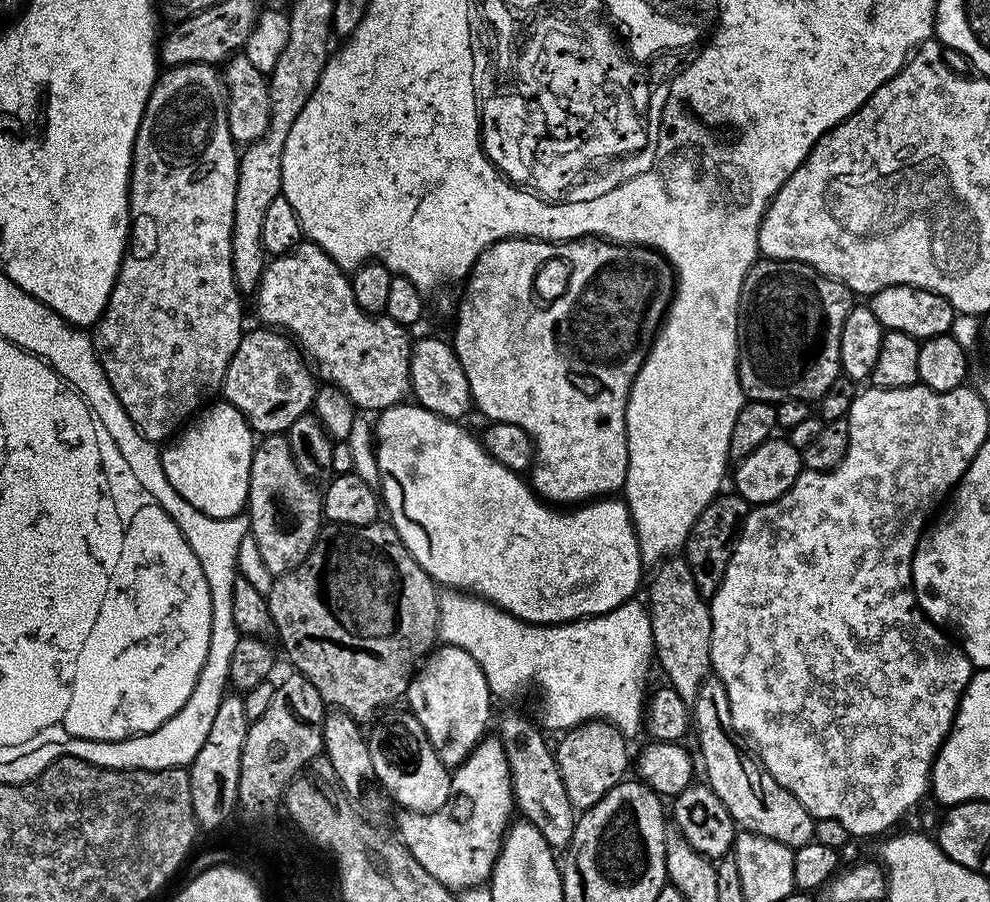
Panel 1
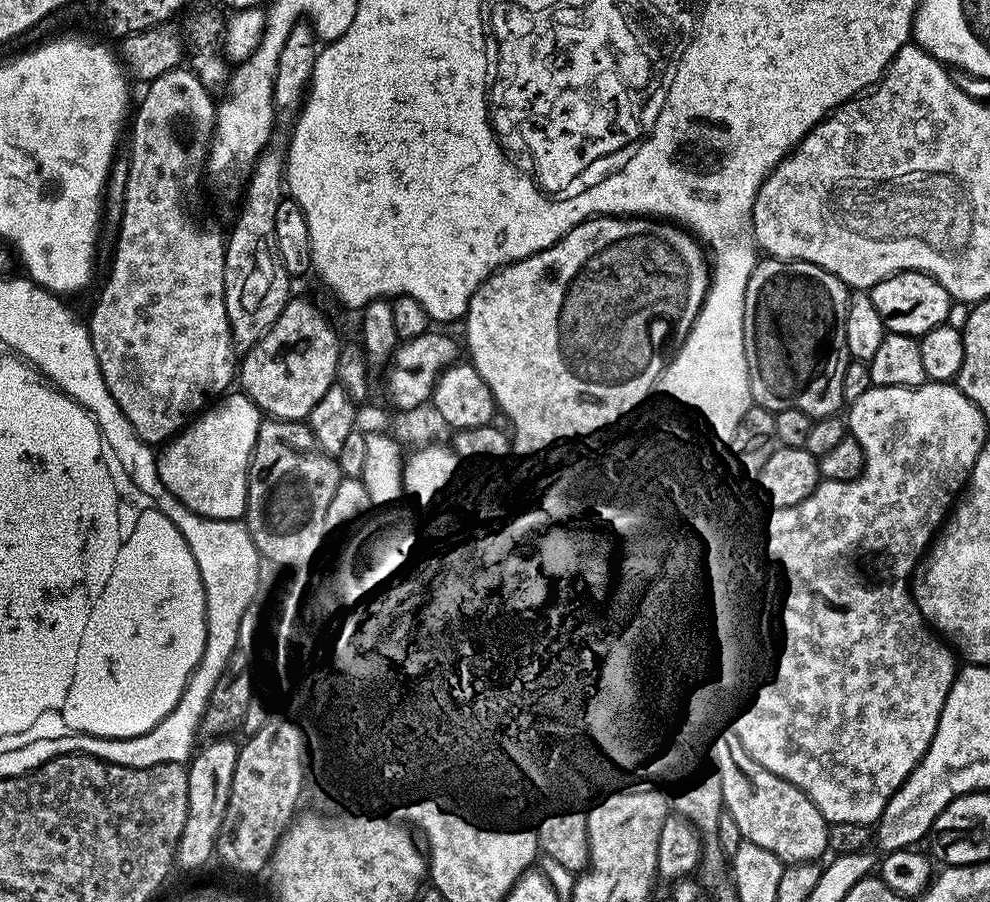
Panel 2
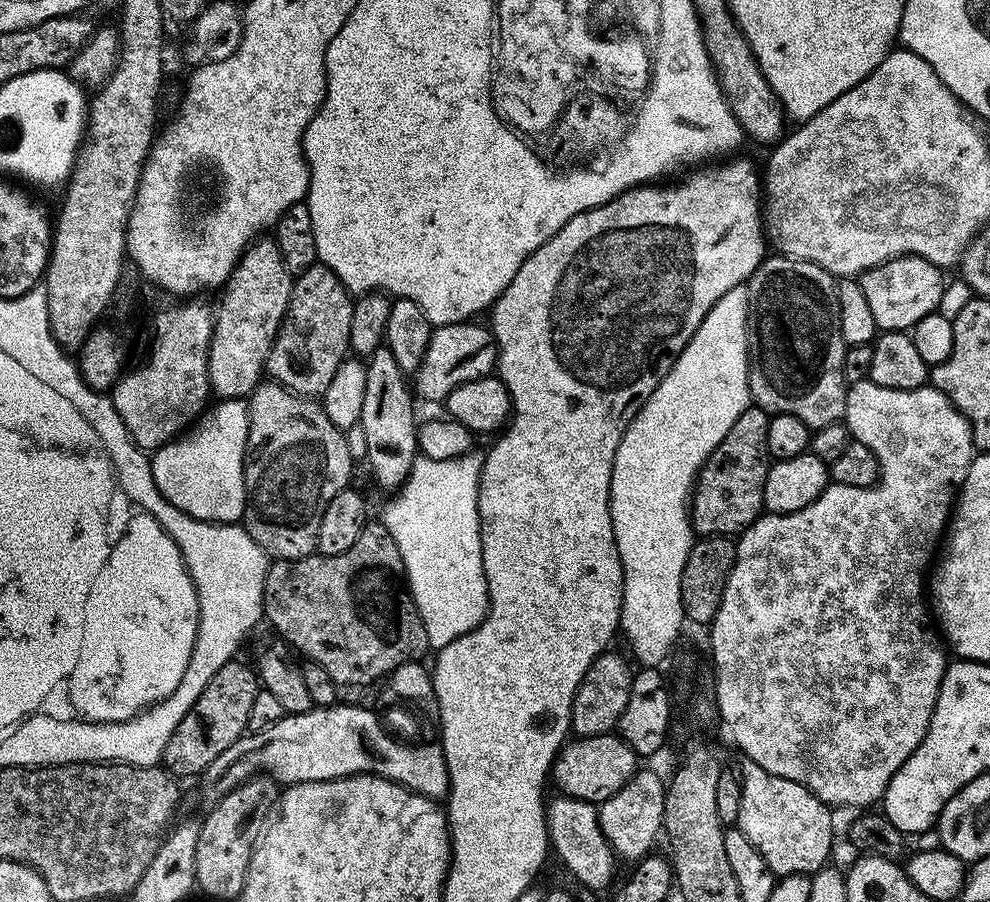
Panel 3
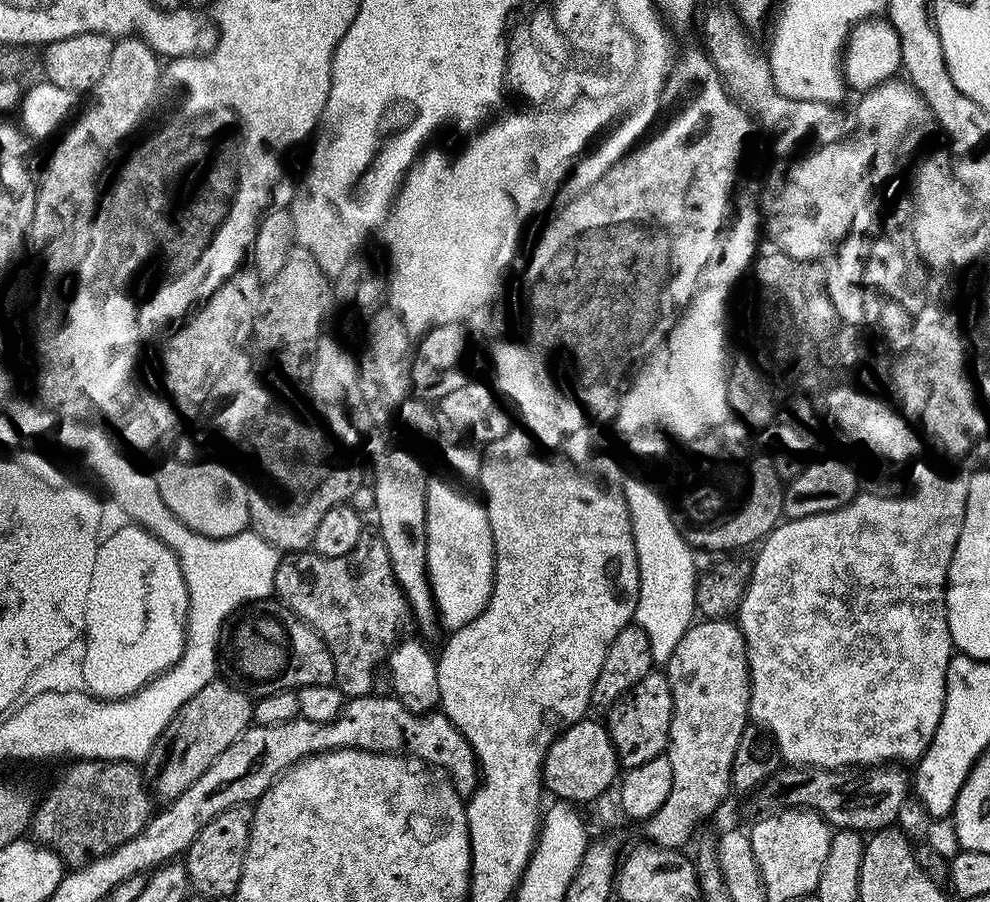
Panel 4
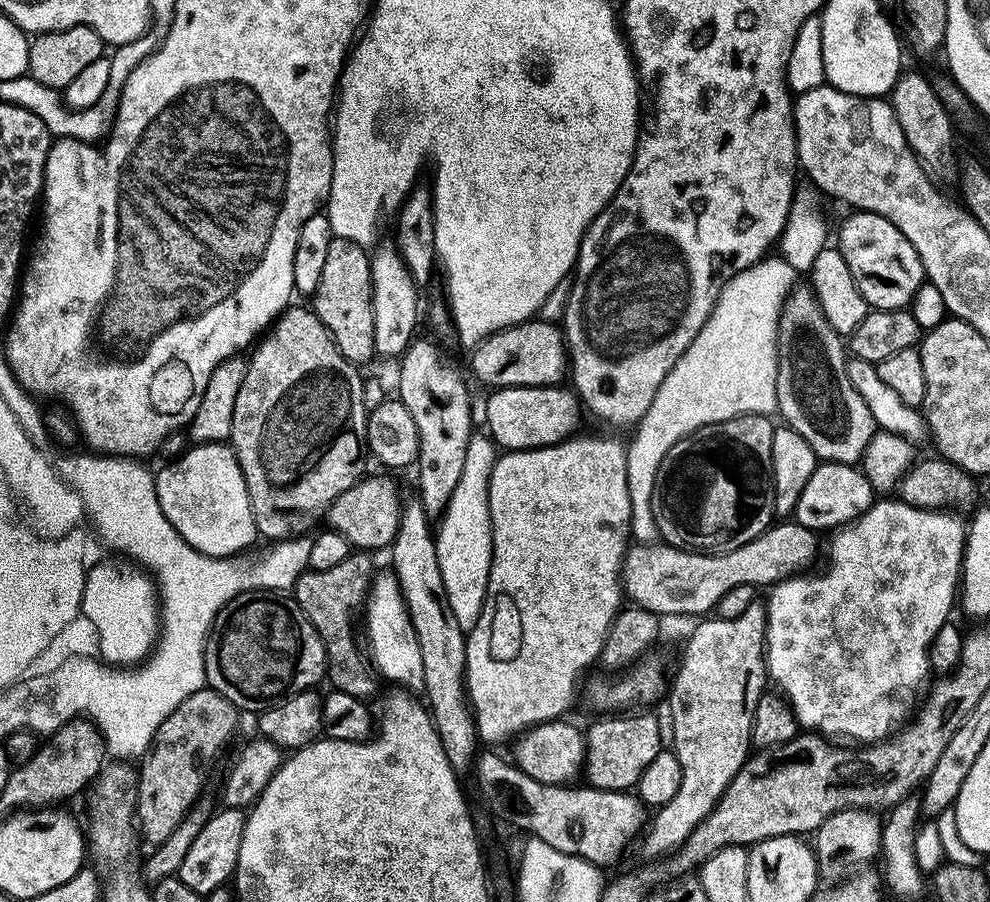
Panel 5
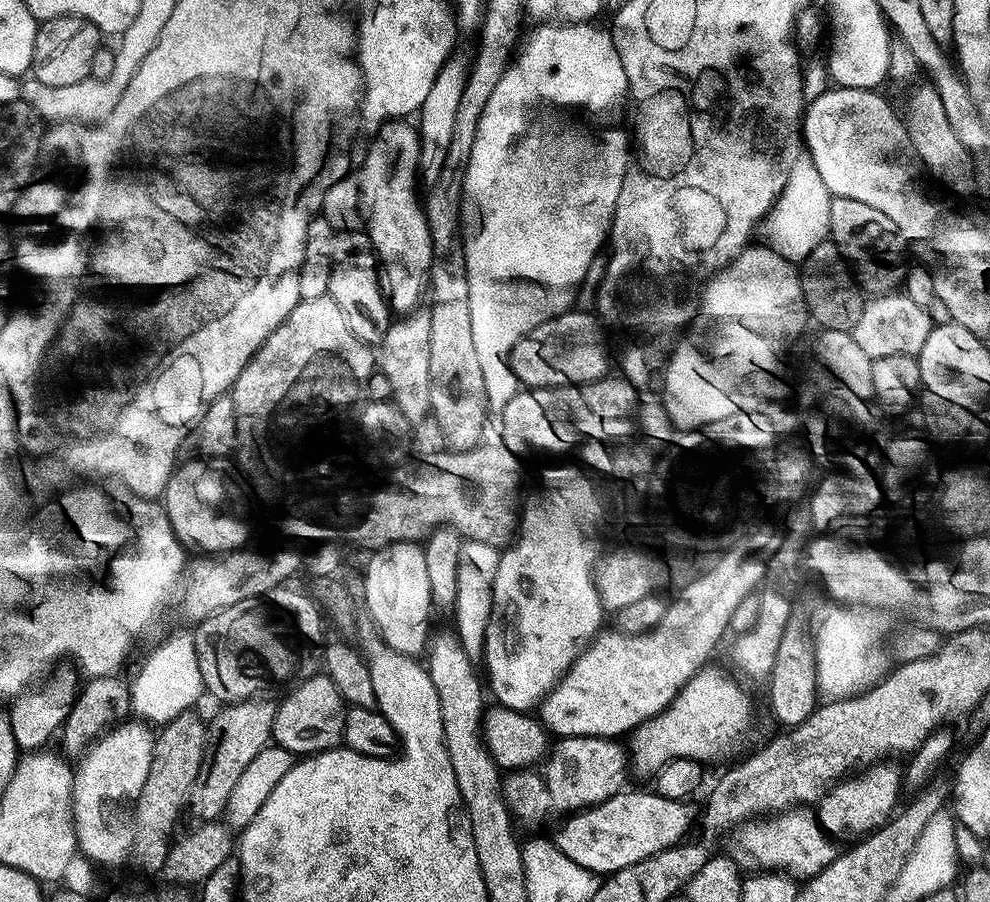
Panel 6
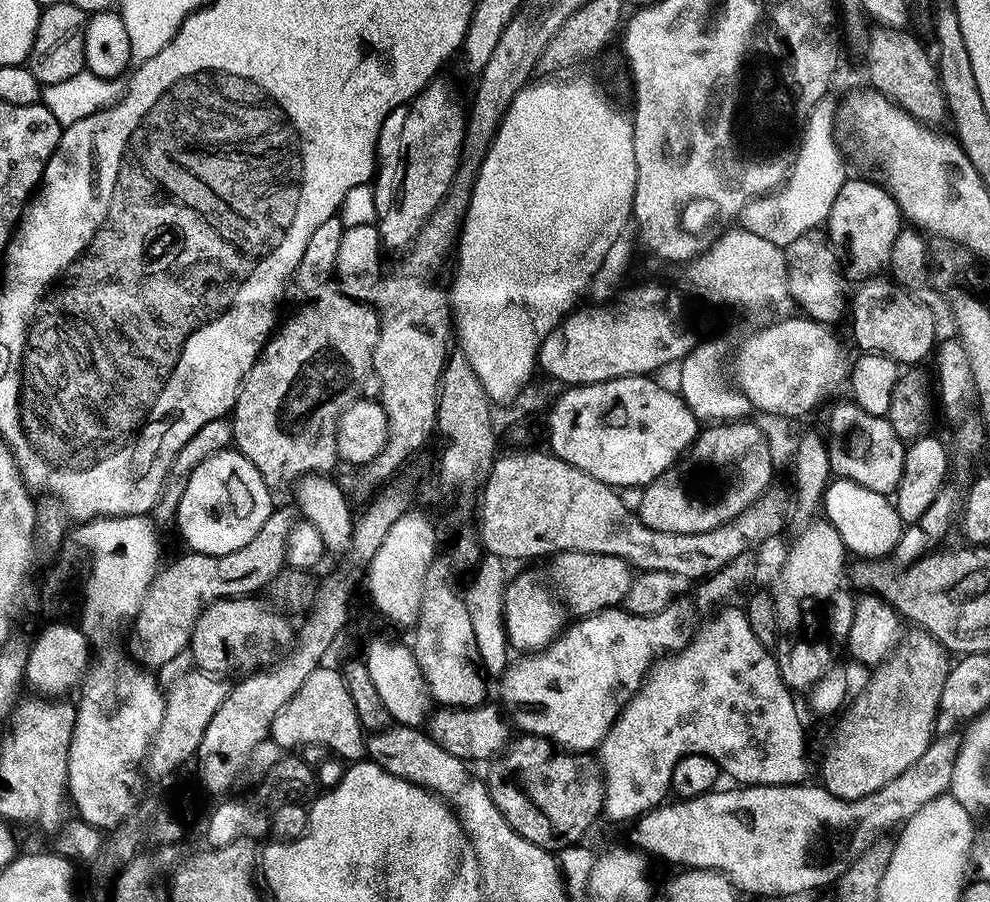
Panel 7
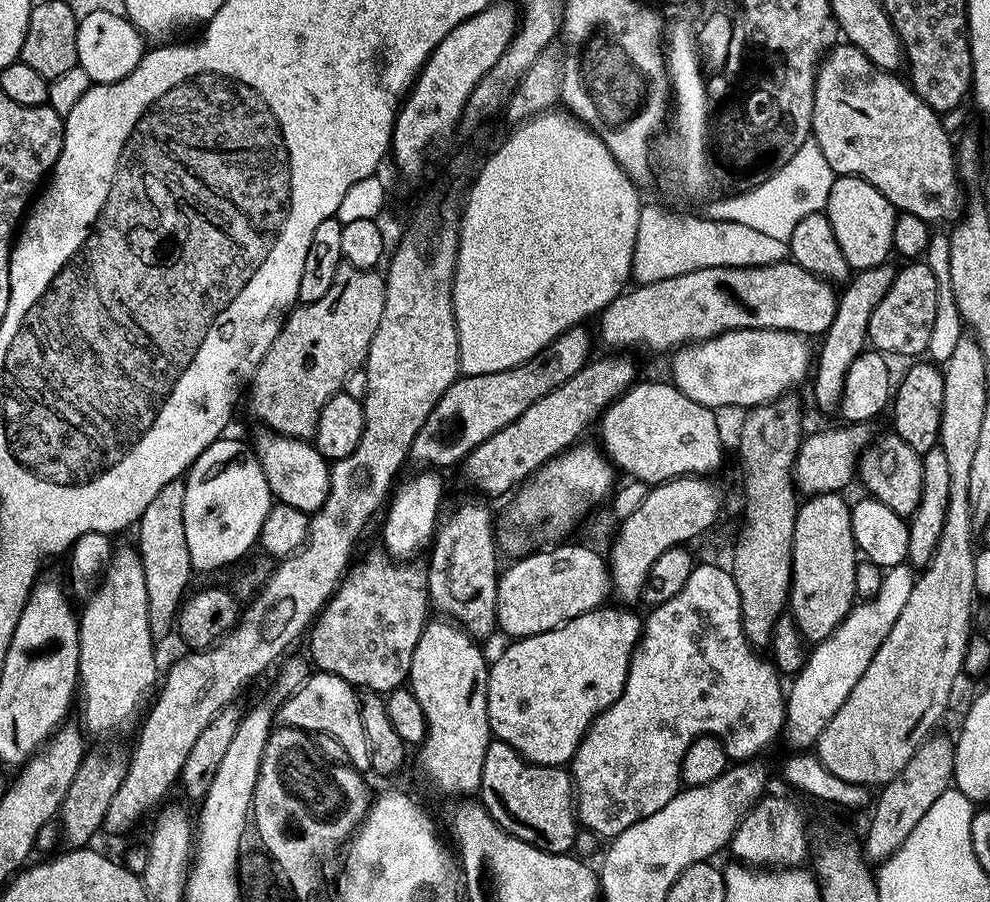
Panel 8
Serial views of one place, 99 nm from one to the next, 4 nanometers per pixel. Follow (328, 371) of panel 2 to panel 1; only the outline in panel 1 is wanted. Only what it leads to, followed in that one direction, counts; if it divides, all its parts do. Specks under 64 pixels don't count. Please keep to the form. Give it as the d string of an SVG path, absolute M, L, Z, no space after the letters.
M256 326L253 332L245 331L240 337L238 350L234 350L234 358L230 358L230 366L226 370L222 396L240 411L242 418L246 418L253 433L284 434L290 426L294 426L294 422L298 422L298 418L309 415L315 405L318 387L318 380L315 379L317 377L309 361L291 335L275 328Z

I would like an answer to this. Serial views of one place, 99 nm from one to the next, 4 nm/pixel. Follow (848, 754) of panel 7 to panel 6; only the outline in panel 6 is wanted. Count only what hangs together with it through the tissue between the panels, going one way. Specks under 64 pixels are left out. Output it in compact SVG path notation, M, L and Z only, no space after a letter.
M873 762L863 769L861 776L845 778L828 789L827 796L818 801L818 815L829 836L864 838L889 821L898 808L896 799L902 795L902 772L892 764L895 763Z

